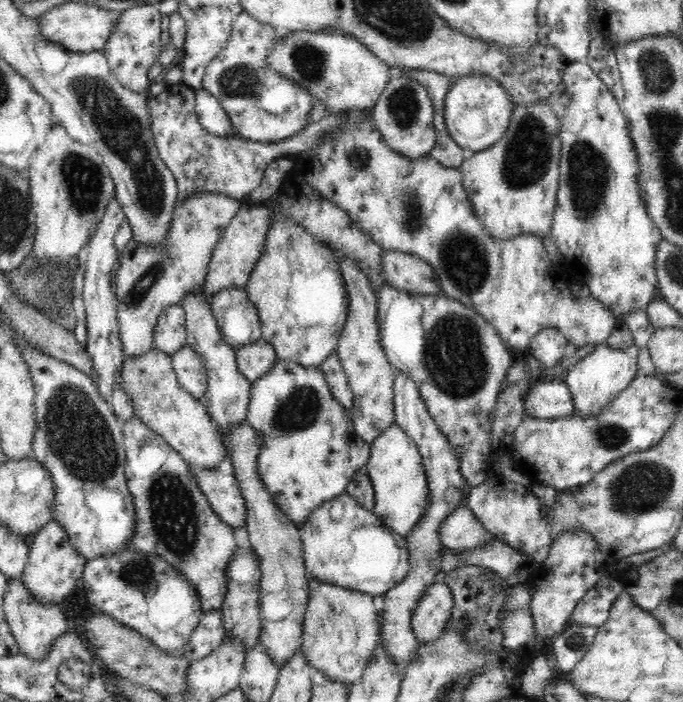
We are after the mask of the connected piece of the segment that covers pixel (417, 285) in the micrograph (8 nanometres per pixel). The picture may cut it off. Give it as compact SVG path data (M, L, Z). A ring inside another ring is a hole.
M401 250L384 251L382 275L385 284L395 286L404 293L442 295L434 269L418 256Z

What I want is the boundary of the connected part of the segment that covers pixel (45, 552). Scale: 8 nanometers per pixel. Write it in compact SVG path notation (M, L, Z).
M52 520L36 532L29 546L29 557L21 576L24 588L42 604L61 604L76 583L80 582L86 561L72 548L66 531Z

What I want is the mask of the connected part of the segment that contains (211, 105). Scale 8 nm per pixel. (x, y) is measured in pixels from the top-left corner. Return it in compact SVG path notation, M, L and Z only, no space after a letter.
M203 88L196 90L195 112L202 126L210 134L221 137L230 137L235 134L230 119L218 99Z

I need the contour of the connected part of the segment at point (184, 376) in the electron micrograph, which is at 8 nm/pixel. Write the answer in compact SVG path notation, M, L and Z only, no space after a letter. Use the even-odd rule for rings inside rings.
M186 344L172 357L173 369L180 386L194 398L202 398L207 391L207 374L202 359Z

